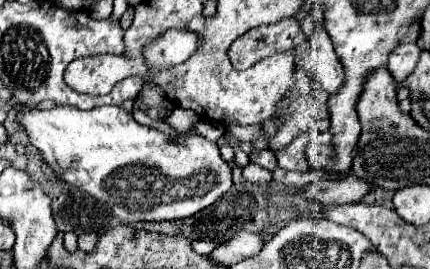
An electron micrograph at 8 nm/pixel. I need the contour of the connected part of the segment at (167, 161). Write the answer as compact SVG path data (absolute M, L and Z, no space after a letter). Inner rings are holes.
M72 106L28 110L20 122L30 142L64 182L108 204L122 222L190 218L232 186L232 168L222 160L216 142L208 142L204 136L172 138L138 124L122 106L100 106L88 112Z

